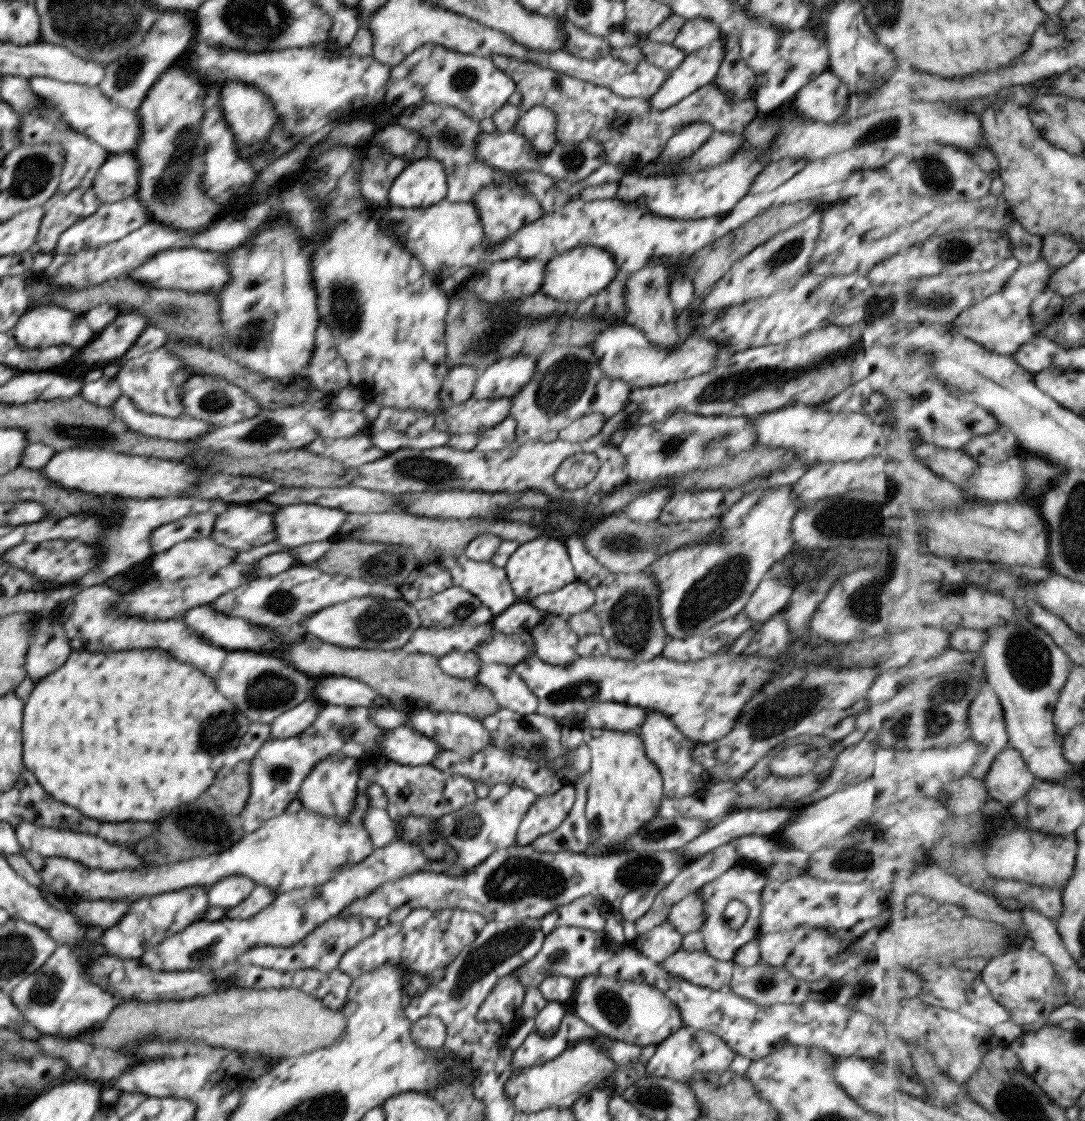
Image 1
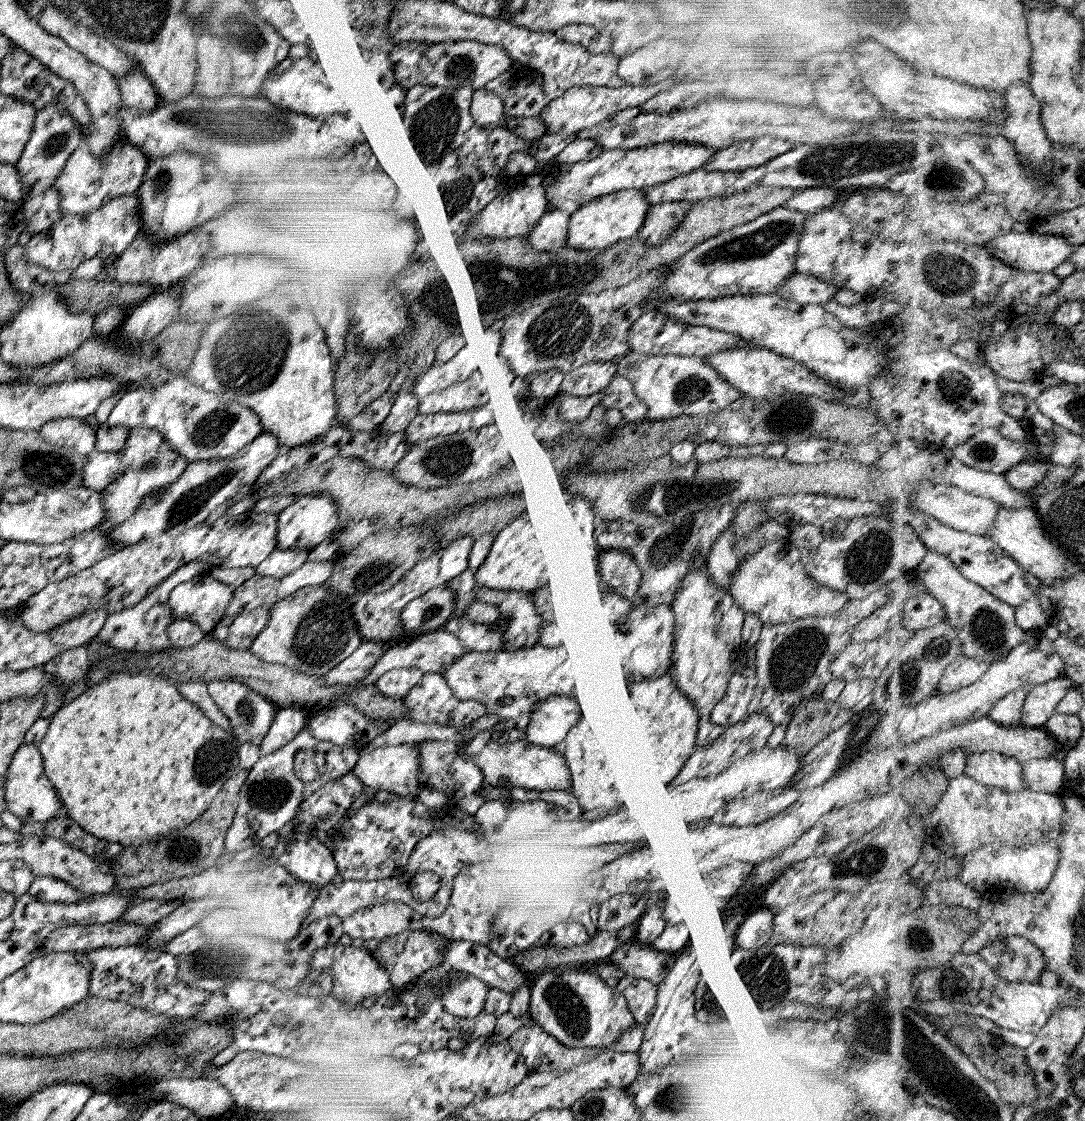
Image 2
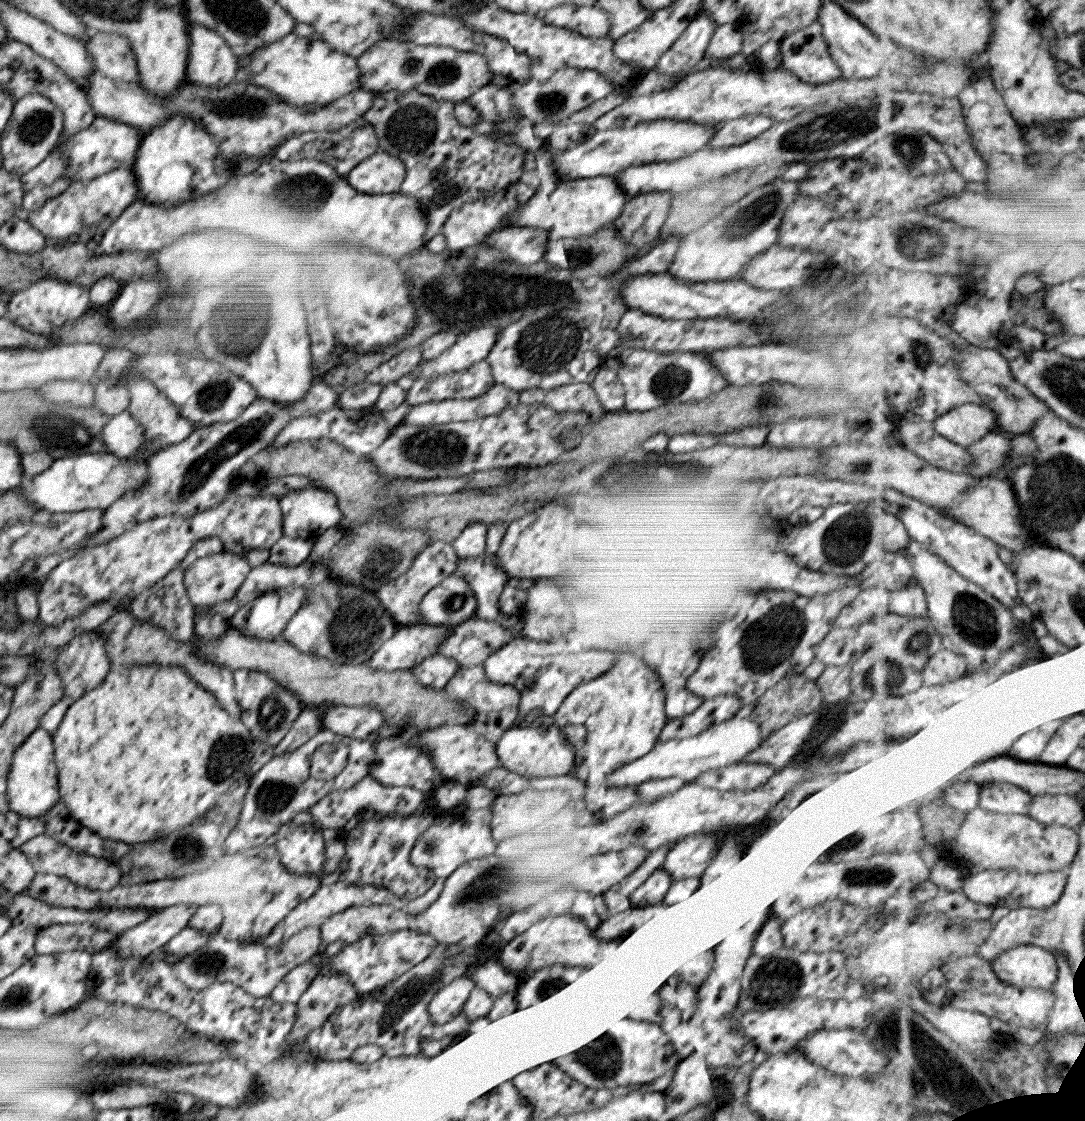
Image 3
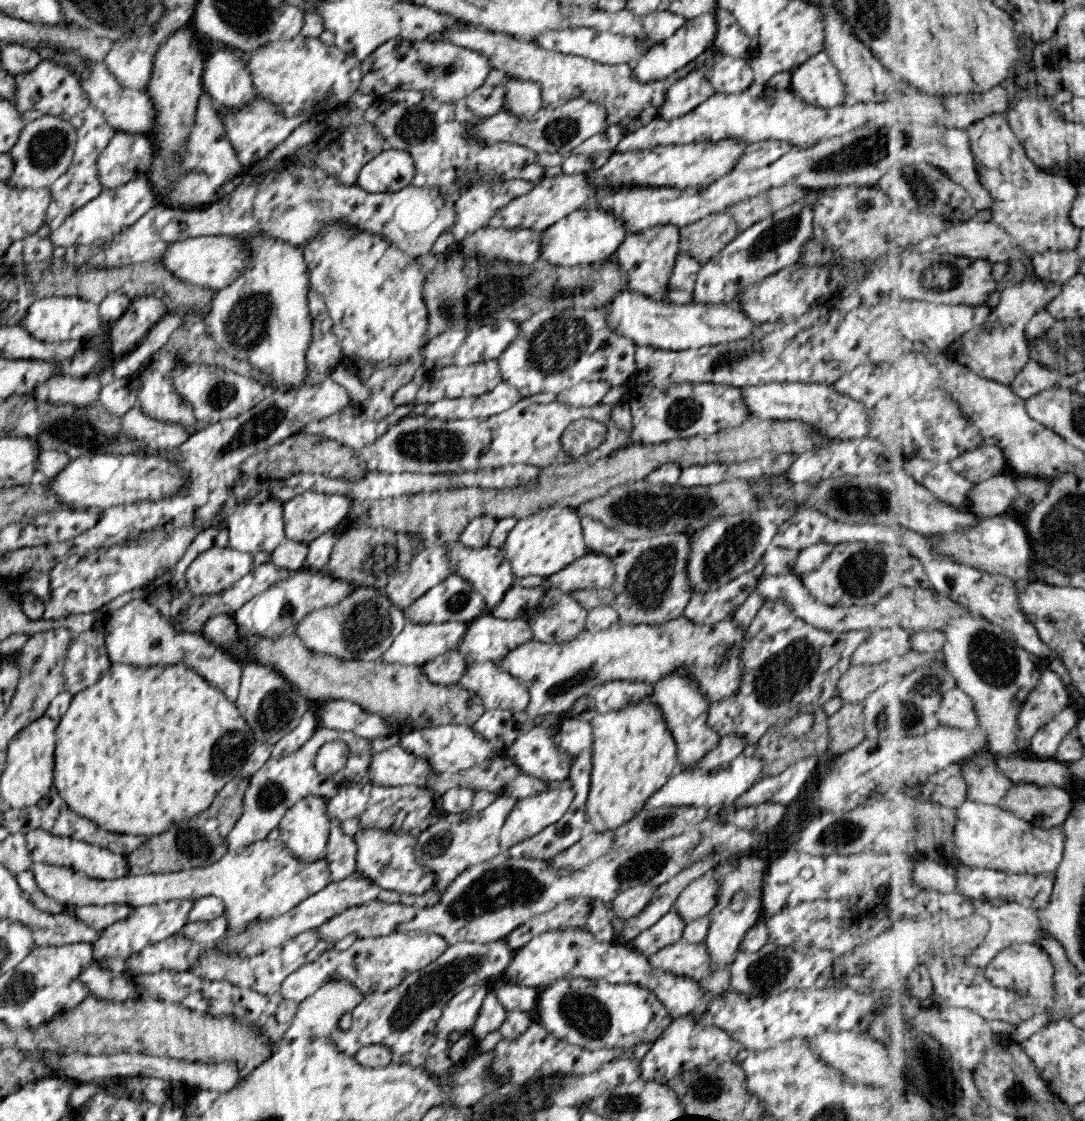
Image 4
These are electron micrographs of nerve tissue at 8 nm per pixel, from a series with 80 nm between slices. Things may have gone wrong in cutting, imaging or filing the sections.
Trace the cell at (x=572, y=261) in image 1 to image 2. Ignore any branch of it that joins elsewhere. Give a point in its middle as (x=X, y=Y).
(x=612, y=218)

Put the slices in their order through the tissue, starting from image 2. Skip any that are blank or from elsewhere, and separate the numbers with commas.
2, 3, 4, 1

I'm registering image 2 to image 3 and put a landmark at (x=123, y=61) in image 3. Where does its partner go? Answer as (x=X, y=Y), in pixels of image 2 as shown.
(x=137, y=80)

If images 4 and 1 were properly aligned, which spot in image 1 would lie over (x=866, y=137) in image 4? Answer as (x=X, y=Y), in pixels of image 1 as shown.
(x=875, y=121)

